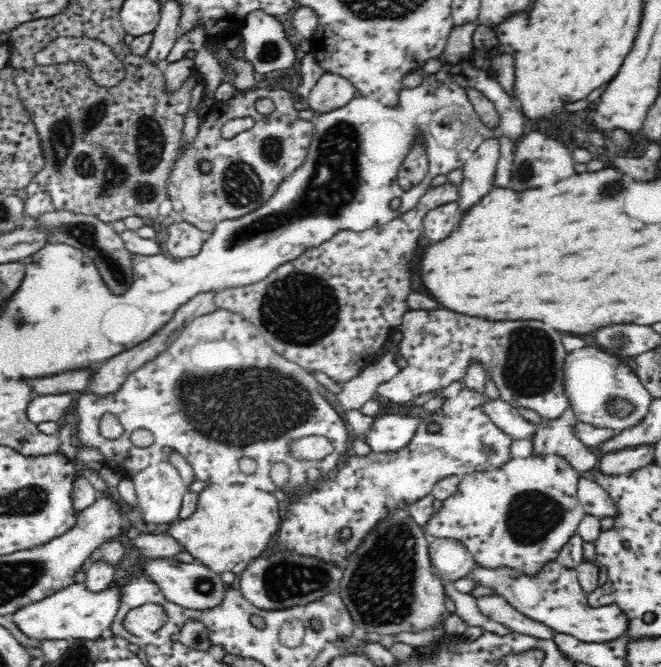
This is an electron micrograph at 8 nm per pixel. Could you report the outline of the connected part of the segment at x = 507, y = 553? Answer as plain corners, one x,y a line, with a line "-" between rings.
560,456
516,458
492,471
469,473
461,478
458,490
443,500
442,508
424,526
425,534
431,538
459,540
471,552
475,562
486,568
507,566
532,577
548,560
556,559
560,548
576,534
584,519
584,508
576,496
580,479
579,473

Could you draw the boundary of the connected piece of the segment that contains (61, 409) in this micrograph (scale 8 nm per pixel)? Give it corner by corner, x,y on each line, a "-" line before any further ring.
49,394
31,399
26,406
26,417
34,424
40,422
61,422
64,412
72,406
74,394

